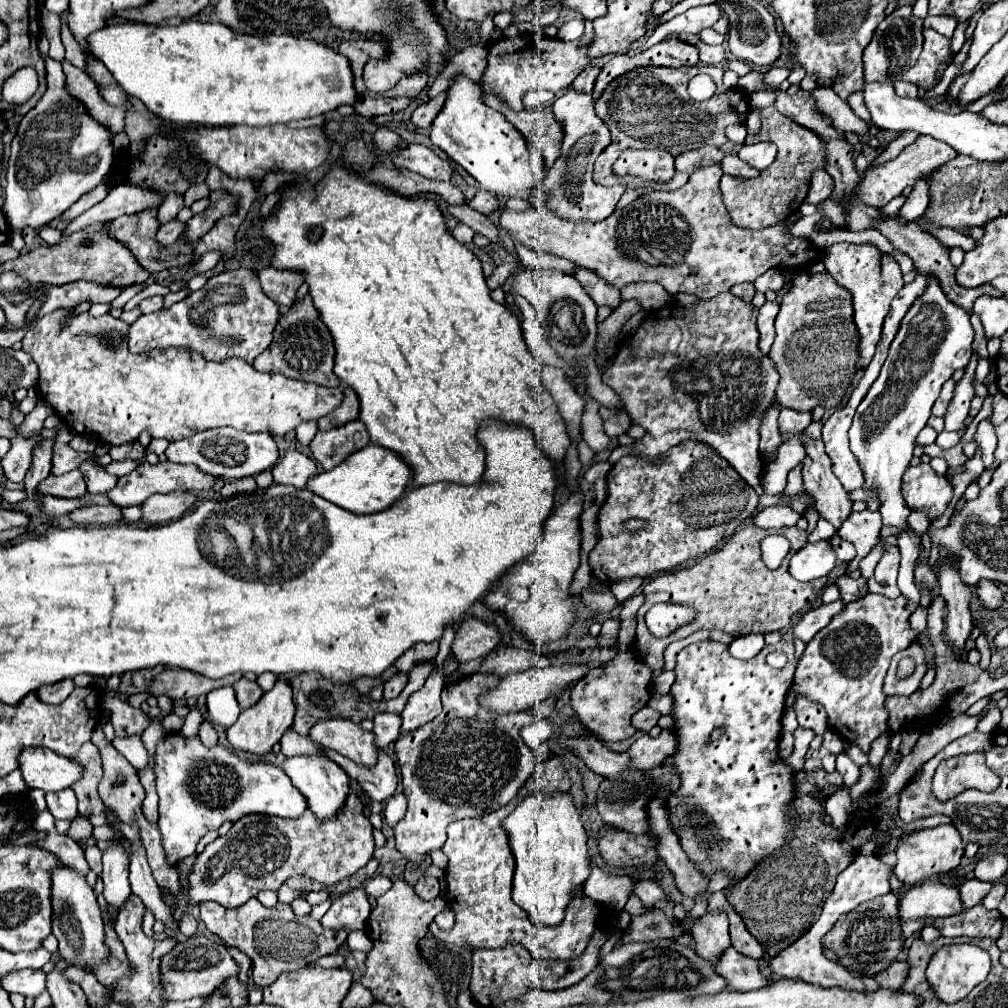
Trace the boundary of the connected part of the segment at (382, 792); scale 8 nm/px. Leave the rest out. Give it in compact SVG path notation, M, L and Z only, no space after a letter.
M322 748L324 754L334 760L338 766L342 766L342 770L352 778L358 780L358 784L362 786L362 790L378 802L388 800L390 796L394 796L396 792L396 784L398 784L398 776L396 776L396 768L394 768L394 760L384 752L378 750L378 762L374 766L362 766L352 762L350 758L338 754L336 750L330 748Z

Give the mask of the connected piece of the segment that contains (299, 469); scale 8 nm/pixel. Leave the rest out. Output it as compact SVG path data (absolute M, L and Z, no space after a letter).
M290 448L278 464L272 468L276 484L290 484L294 488L306 488L306 482L312 474L316 474L316 462L294 448Z

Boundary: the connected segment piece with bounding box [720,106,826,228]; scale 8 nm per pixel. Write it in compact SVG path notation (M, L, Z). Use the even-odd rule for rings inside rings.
M774 106L764 108L760 112L760 120L762 120L760 134L748 136L746 142L772 142L778 146L778 158L766 170L762 170L758 178L743 179L724 174L720 182L720 190L724 194L724 204L730 212L730 218L740 228L770 226L772 222L780 222L794 214L806 198L812 170L826 166L822 142L814 132L792 122Z

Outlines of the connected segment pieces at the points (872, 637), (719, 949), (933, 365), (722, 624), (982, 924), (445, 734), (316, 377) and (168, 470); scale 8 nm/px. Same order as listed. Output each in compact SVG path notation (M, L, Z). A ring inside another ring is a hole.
M866 594L864 598L850 602L838 612L832 622L822 628L814 640L806 646L802 660L798 662L794 674L794 686L798 696L808 696L814 702L820 702L828 712L828 726L846 742L854 742L864 754L870 752L872 742L888 730L888 712L884 708L886 694L882 692L884 676L890 666L890 658L910 646L916 640L916 632L910 628L910 610L906 608L908 600L904 596L888 600L880 594Z
M724 912L704 914L700 920L696 920L692 934L696 940L696 954L704 960L710 960L712 966L730 948L728 916Z
M926 274L926 280L928 286L924 294L914 300L908 314L902 318L888 360L884 362L878 380L872 384L872 390L868 390L864 402L858 406L850 430L850 450L864 468L864 488L880 490L882 522L900 530L908 530L904 524L910 508L900 494L900 484L902 474L912 460L916 436L926 426L942 384L958 368L968 366L972 356L970 344L974 340L970 312L946 298L936 276Z
M744 526L742 530L734 532L728 542L722 544L720 550L710 552L700 562L682 568L678 572L654 576L648 586L644 588L646 600L638 610L638 628L636 628L636 644L638 650L646 652L648 656L644 662L654 668L654 672L662 672L664 668L664 650L670 642L682 640L696 630L724 630L732 636L746 636L752 632L768 634L774 630L782 630L790 624L792 614L802 610L804 606L812 604L822 588L826 586L826 578L818 578L812 582L796 582L788 574L788 560L794 552L798 552L806 544L806 532L798 528L780 528L780 530L762 530L756 526ZM768 534L782 534L790 540L790 552L782 560L778 570L768 570L760 558L760 540ZM726 596L726 598L724 598ZM658 602L680 602L690 604L698 610L698 618L670 634L668 638L656 638L648 632L644 614Z
M982 904L962 910L956 916L948 916L944 920L936 920L934 926L942 932L942 936L966 936L966 938L996 938L1002 930L1002 916L998 910L986 910Z
M476 674L472 678L464 678L464 682L452 682L452 686L444 686L442 712L420 730L402 736L396 742L396 756L402 768L402 782L404 782L404 794L408 798L408 810L404 818L394 826L394 838L396 838L396 850L408 860L412 868L420 868L420 864L432 850L442 848L442 844L446 842L446 826L450 822L462 820L466 816L484 816L488 812L494 812L496 808L502 808L518 794L520 786L538 766L534 754L524 744L520 730L532 722L548 718L554 710L556 700L550 698L548 702L542 702L540 706L524 710L520 714L506 714L506 716L488 714L488 710L480 710L480 706L476 706L476 694L480 694L484 686L492 686L492 682L498 682L498 676L484 678L482 674Z
M306 294L302 302L294 302L294 306L278 318L272 344L254 360L252 366L258 372L280 372L292 380L316 382L326 388L336 388L340 386L340 380L334 374L334 354L336 350L332 334L320 320L320 312L314 308L310 294Z
M142 462L134 472L130 472L128 476L118 478L118 484L108 490L108 498L110 502L114 502L114 506L136 506L136 504L144 504L146 498L150 498L152 494L160 494L160 492L172 492L172 490L188 490L188 492L202 492L202 490L210 490L214 486L216 478L208 476L208 474L200 474L200 470L196 470L196 466L182 466L182 464L174 464L174 462L158 462L158 464L148 464Z

